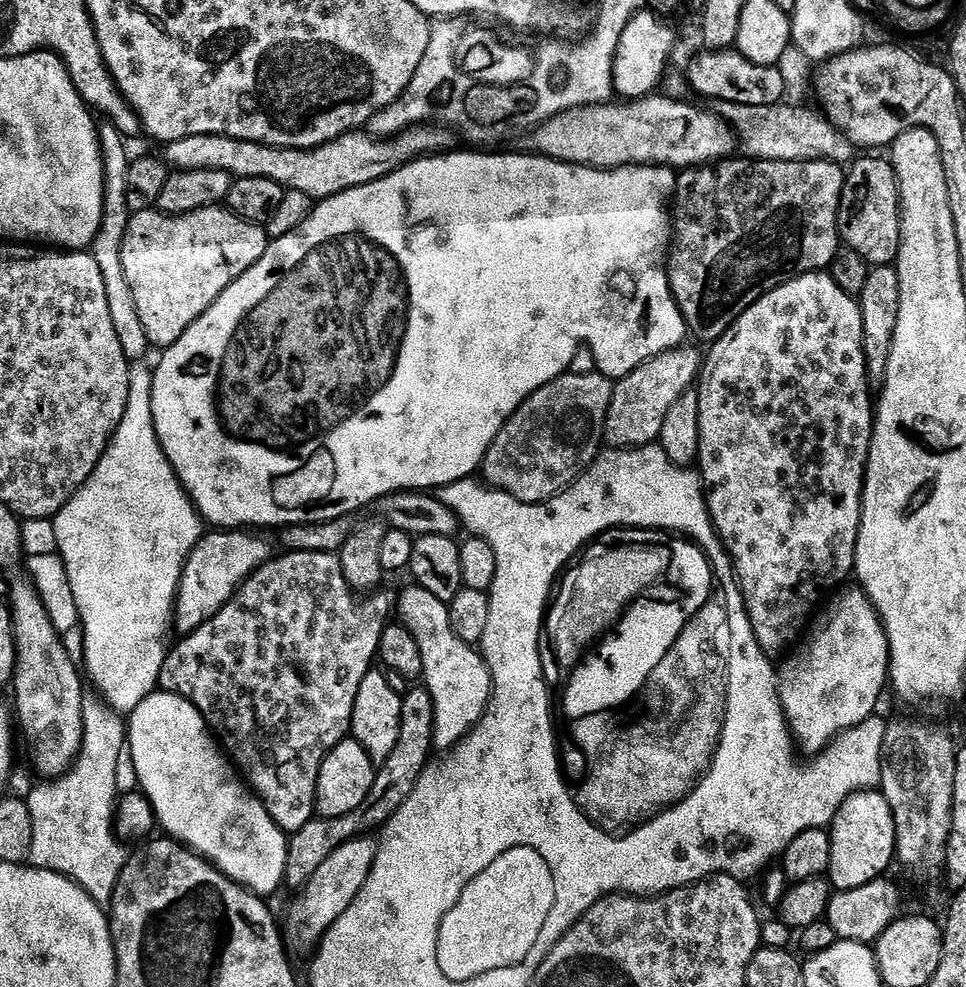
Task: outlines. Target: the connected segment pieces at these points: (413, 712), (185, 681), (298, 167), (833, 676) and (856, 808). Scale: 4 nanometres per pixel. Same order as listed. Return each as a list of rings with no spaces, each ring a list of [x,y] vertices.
[[[412,686],[407,693],[402,696],[402,718],[400,719],[400,729],[398,730],[398,742],[390,754],[376,769],[374,786],[362,802],[350,814],[340,816],[340,836],[344,836],[344,844],[349,844],[351,840],[357,839],[361,834],[368,834],[371,828],[379,829],[388,823],[388,819],[397,812],[410,798],[418,778],[424,773],[425,768],[429,767],[430,759],[428,755],[434,752],[432,735],[434,734],[434,702],[430,698],[428,689],[423,686]]]
[[[288,552],[284,554],[284,568],[276,568],[276,572],[264,572],[264,576],[254,573],[248,577],[252,588],[240,596],[240,600],[230,601],[213,620],[207,620],[198,630],[187,633],[184,640],[176,649],[169,651],[164,658],[164,665],[160,671],[159,687],[165,692],[175,692],[186,698],[202,714],[215,739],[222,745],[223,751],[230,757],[231,763],[238,769],[239,775],[246,781],[249,789],[259,796],[264,803],[264,809],[270,818],[285,834],[302,830],[312,819],[316,810],[316,783],[320,767],[326,755],[325,750],[333,748],[345,737],[340,728],[347,728],[344,720],[352,720],[354,702],[358,698],[358,690],[362,686],[362,678],[373,671],[374,661],[380,650],[380,639],[386,625],[394,612],[394,600],[386,593],[380,592],[372,596],[364,604],[364,616],[352,597],[353,585],[349,577],[344,575],[344,568],[340,565],[340,557],[334,552]]]
[[[409,126],[403,132],[388,138],[388,141],[372,141],[370,137],[363,136],[363,131],[353,130],[344,133],[343,136],[339,136],[339,138],[330,141],[328,144],[313,146],[307,150],[302,148],[272,148],[269,144],[255,144],[249,140],[235,140],[229,136],[198,134],[190,138],[175,140],[172,144],[167,145],[163,149],[165,152],[162,154],[162,160],[164,164],[181,172],[186,170],[222,170],[223,172],[229,172],[233,178],[242,176],[246,178],[270,178],[274,182],[278,182],[286,190],[301,192],[312,197],[313,201],[319,202],[351,188],[357,188],[375,180],[381,180],[383,176],[390,175],[395,168],[401,168],[404,164],[411,164],[414,160],[419,160],[453,147],[453,133],[447,127],[424,127]]]
[[[847,588],[837,591],[819,609],[807,633],[809,644],[805,648],[797,647],[783,661],[785,664],[778,668],[780,705],[784,708],[784,718],[788,721],[795,743],[799,747],[801,744],[809,754],[821,753],[840,733],[863,725],[868,720],[867,716],[875,710],[884,688],[886,692],[886,685],[890,680],[888,635],[884,632],[884,624],[863,588]]]
[[[879,790],[856,792],[841,804],[830,825],[830,866],[826,876],[841,893],[881,879],[896,855],[896,827],[890,802]]]

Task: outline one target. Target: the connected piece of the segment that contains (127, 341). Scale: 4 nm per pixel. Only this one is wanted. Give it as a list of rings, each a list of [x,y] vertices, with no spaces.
[[[107,122],[101,123],[98,128],[100,135],[100,154],[104,159],[104,213],[102,214],[102,222],[98,234],[90,245],[90,251],[93,258],[98,262],[98,270],[102,270],[102,278],[106,282],[106,302],[110,302],[110,318],[114,321],[114,328],[118,330],[118,342],[122,342],[122,350],[129,361],[136,362],[141,359],[140,355],[150,348],[148,339],[146,338],[146,330],[142,326],[142,322],[138,318],[138,310],[134,306],[134,294],[130,290],[130,282],[126,282],[126,270],[122,266],[122,250],[126,238],[126,230],[128,229],[128,221],[130,219],[130,211],[127,206],[128,194],[128,168],[130,156],[128,156],[128,148],[126,138],[122,133],[117,131],[113,124]]]

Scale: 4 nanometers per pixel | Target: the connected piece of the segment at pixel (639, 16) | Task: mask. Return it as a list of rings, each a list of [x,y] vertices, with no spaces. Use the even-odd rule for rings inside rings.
[[[641,10],[628,21],[613,58],[613,86],[617,97],[625,101],[640,100],[661,87],[670,68],[668,59],[676,48],[676,32],[668,24],[671,23],[667,19],[651,10]],[[644,56],[656,56],[656,60],[644,60]]]

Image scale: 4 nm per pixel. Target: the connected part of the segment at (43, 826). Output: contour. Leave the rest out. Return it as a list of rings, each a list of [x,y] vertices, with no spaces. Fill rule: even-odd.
[[[96,698],[84,702],[84,737],[76,762],[62,777],[44,782],[41,788],[33,790],[26,796],[26,803],[32,819],[32,841],[28,860],[31,867],[41,868],[47,872],[56,872],[73,880],[82,891],[90,894],[94,903],[108,906],[124,869],[126,859],[125,845],[121,843],[114,831],[114,817],[118,803],[116,779],[120,776],[120,755],[126,752],[126,724],[107,704]]]

